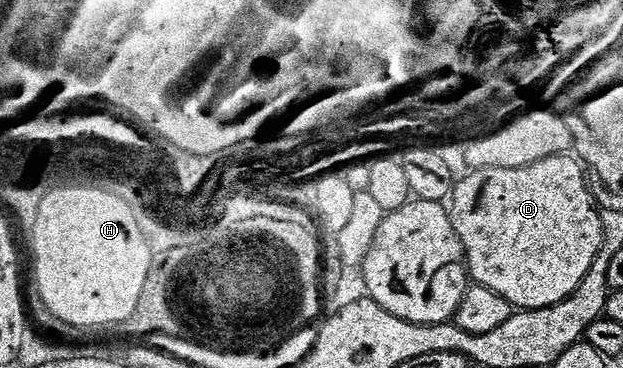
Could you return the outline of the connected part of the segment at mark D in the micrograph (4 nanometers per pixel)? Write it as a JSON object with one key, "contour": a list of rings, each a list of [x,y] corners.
{"contour":[[[569,153],[554,154],[550,158],[540,160],[536,164],[528,164],[520,168],[492,168],[491,170],[475,170],[467,173],[467,178],[459,186],[455,185],[452,190],[452,197],[448,202],[450,218],[454,221],[454,231],[456,236],[462,242],[462,250],[466,253],[466,269],[469,277],[475,283],[484,288],[488,288],[496,294],[502,296],[510,306],[523,310],[539,310],[555,306],[565,302],[572,292],[588,276],[592,264],[596,260],[597,253],[601,246],[601,218],[602,215],[596,209],[594,211],[594,202],[590,199],[590,190],[586,187],[587,171],[584,169],[581,161]]]}

